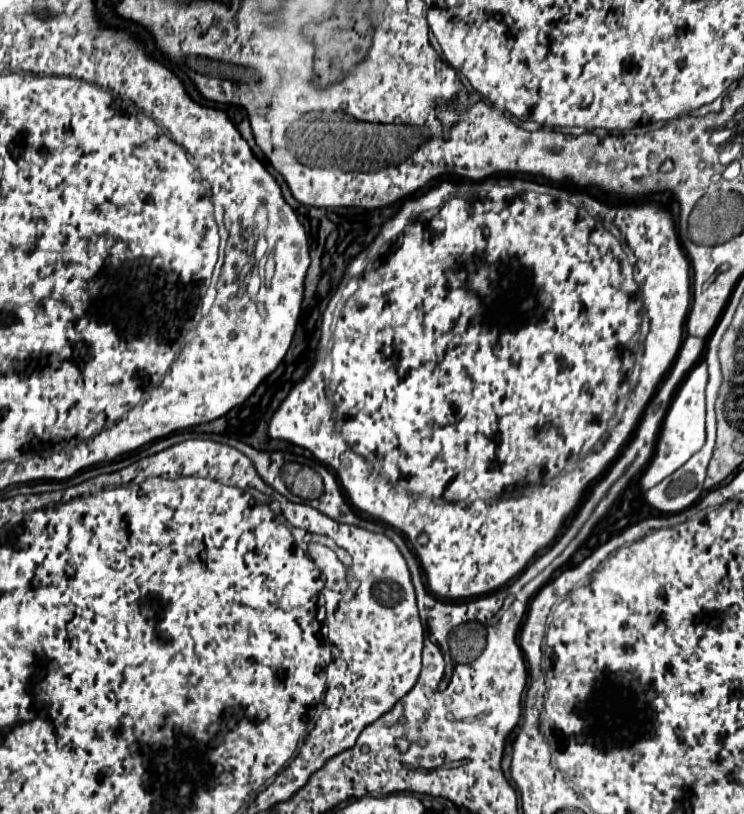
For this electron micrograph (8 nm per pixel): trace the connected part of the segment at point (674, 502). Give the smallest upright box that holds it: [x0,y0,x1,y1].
[644,408,716,514]

